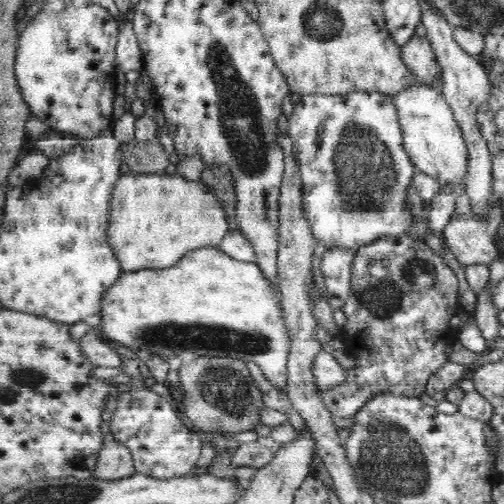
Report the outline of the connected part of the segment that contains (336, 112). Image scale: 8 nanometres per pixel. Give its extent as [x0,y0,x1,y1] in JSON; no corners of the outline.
[287,92,460,254]

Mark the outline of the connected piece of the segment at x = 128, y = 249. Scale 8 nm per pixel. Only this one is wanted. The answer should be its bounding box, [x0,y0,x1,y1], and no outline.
[108,174,229,270]

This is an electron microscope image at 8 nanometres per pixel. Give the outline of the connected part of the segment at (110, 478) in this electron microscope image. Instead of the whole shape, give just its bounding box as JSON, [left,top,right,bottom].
[92,439,135,482]

